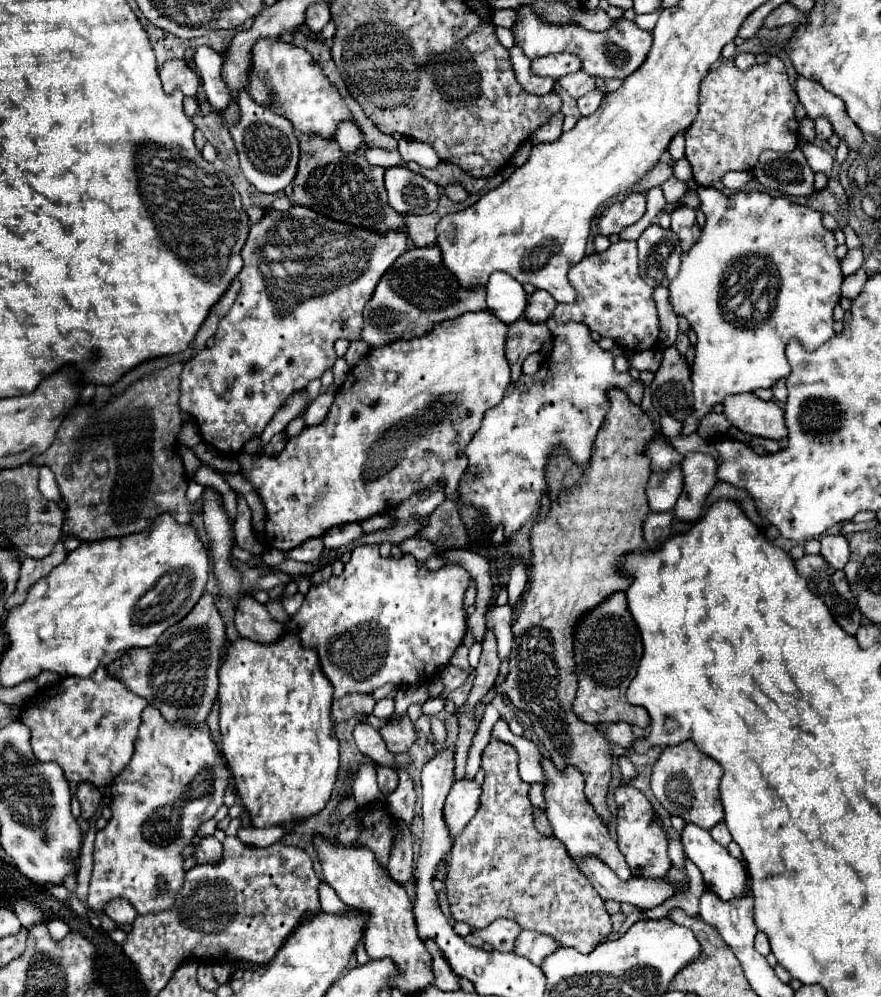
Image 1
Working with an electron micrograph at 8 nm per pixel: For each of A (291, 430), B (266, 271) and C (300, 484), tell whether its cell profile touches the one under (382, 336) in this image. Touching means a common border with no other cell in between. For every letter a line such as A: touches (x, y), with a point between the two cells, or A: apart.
A: apart
B: touches (375, 289)
C: touches (429, 331)

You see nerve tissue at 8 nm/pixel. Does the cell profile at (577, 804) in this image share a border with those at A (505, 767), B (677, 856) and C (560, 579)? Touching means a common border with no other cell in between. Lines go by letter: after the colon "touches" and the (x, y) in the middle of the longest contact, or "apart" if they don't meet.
A: touches (565, 848)
B: apart
C: touches (584, 787)

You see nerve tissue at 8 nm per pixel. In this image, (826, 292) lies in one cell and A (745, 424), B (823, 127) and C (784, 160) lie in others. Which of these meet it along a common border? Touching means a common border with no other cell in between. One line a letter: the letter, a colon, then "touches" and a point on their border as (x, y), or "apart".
A: touches (737, 394)
B: apart
C: touches (775, 193)

